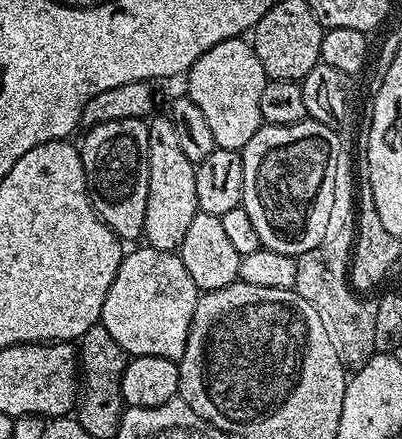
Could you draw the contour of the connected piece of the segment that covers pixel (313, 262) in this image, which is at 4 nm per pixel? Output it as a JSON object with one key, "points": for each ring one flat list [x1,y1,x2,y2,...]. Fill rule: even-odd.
{"points":[[343,155,335,166,335,203,331,207,331,219,327,219,327,231,323,239,311,251,302,253,297,258,297,274,293,289,315,311,319,311,319,319,323,319,323,327,327,327,327,335,337,348,341,362,347,367,356,367,367,363,367,359,375,352,375,319,377,305,374,302,360,301,358,294,349,284,349,258,353,252,353,238,357,235,357,202,355,200,355,186,353,184,353,158]]}

